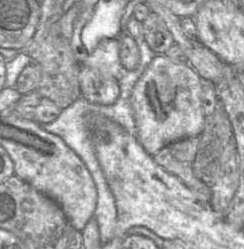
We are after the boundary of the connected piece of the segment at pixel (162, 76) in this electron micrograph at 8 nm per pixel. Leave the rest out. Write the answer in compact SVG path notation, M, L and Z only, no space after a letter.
M165 55L153 58L131 94L135 136L148 154L153 156L167 144L201 134L205 122L201 94L202 79L192 67L177 63Z

